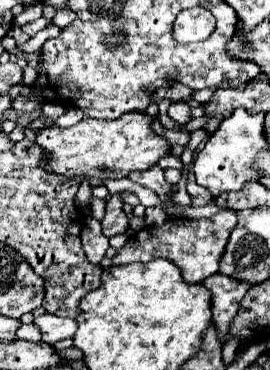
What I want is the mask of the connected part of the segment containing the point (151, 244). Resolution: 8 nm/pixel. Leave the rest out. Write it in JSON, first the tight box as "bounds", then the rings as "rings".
{"bounds":[113,209,237,283],"rings":[[[221,209],[217,215],[209,219],[171,217],[161,227],[145,227],[137,235],[129,237],[129,241],[113,257],[113,265],[125,265],[125,263],[135,263],[135,261],[147,263],[157,257],[163,257],[179,265],[183,279],[187,283],[201,283],[207,277],[219,273],[219,263],[225,253],[229,233],[233,231],[235,225],[237,225],[237,215],[229,209]]]}

